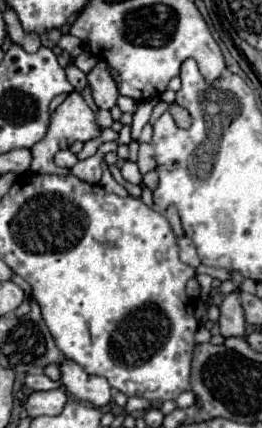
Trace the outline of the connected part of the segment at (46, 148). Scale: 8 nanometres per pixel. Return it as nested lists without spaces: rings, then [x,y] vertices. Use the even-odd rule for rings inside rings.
[[[73,91],[73,93],[53,111],[47,135],[45,135],[37,145],[31,147],[31,153],[33,153],[31,171],[38,174],[68,175],[70,173],[68,169],[59,168],[53,163],[55,153],[61,151],[61,149],[69,149],[75,141],[89,141],[89,139],[97,139],[97,137],[99,137],[99,127],[97,127],[97,123],[95,123],[95,115],[93,115],[91,107],[85,103],[85,99],[81,97],[81,93]]]

